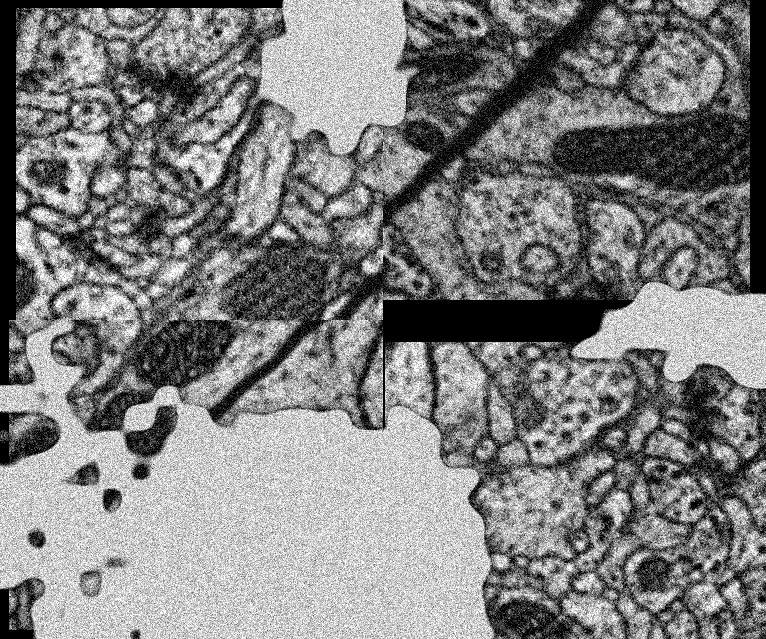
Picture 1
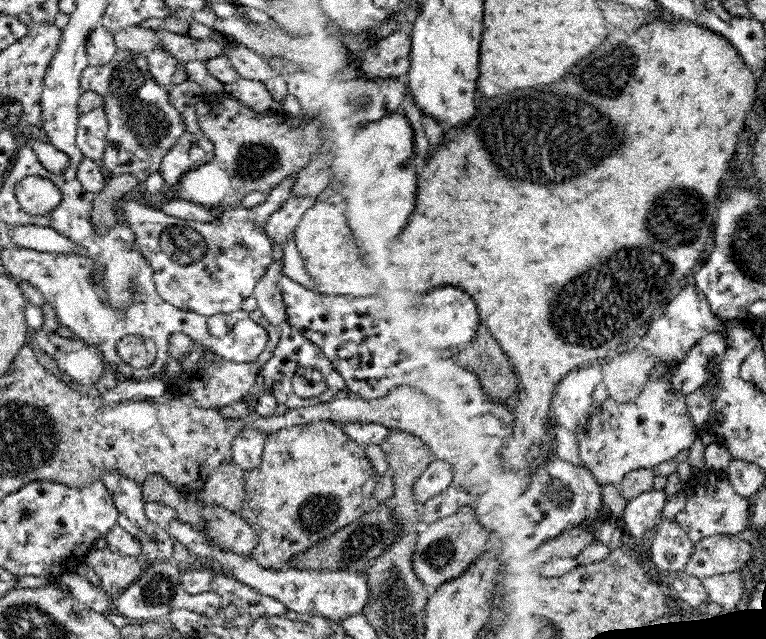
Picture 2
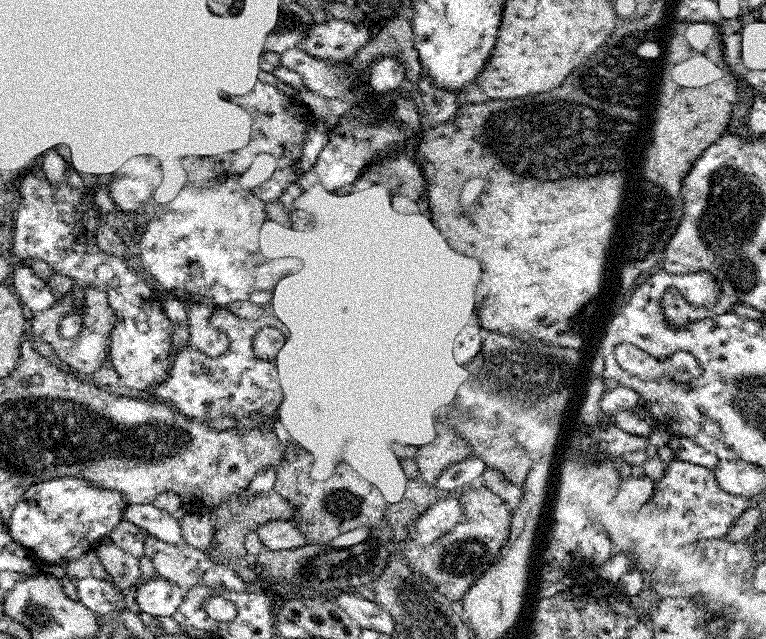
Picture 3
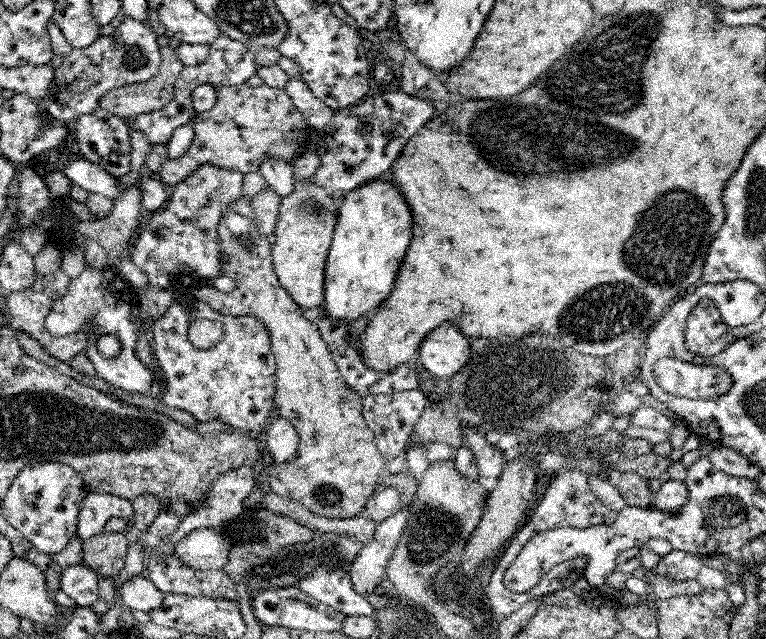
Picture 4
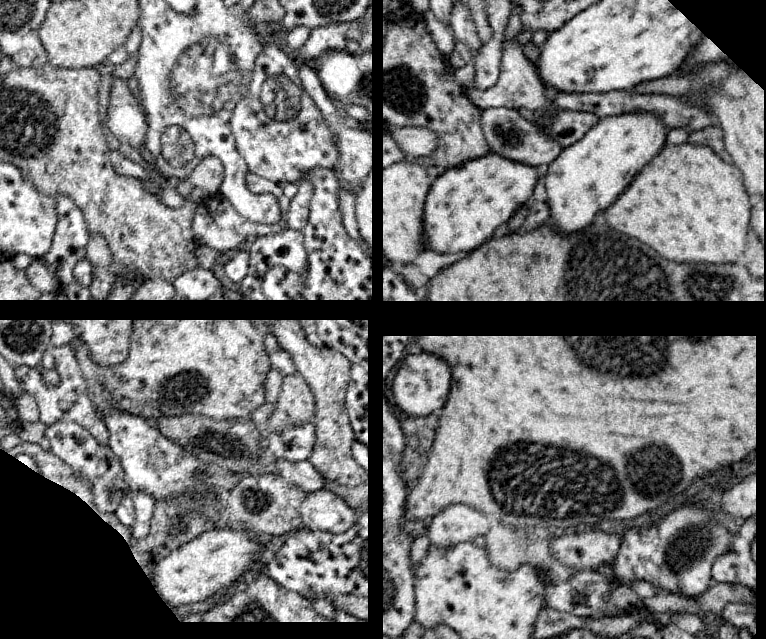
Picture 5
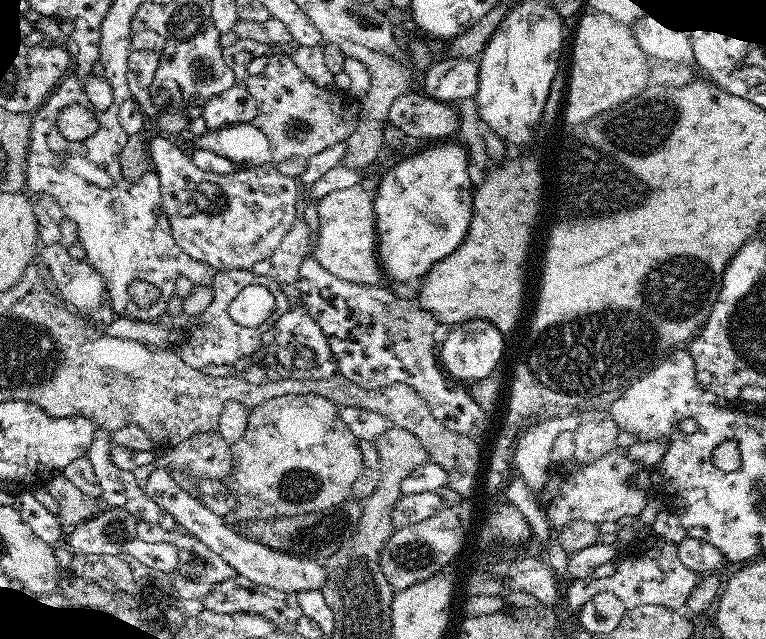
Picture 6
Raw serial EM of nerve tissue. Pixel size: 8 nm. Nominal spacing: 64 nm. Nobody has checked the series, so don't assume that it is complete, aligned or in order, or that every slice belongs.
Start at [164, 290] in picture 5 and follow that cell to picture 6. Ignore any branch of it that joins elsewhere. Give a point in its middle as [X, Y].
[207, 456]

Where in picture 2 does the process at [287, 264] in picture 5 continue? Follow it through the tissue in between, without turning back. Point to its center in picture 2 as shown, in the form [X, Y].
[294, 352]

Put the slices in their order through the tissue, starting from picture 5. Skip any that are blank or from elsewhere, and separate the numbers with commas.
5, 2, 6, 3, 1, 4

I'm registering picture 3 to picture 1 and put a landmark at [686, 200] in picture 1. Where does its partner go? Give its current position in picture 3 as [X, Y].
[64, 388]

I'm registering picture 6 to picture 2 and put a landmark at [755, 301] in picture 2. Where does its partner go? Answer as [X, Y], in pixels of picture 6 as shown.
[745, 384]

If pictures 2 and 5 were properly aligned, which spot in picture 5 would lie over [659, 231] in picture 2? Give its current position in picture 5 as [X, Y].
[630, 469]

